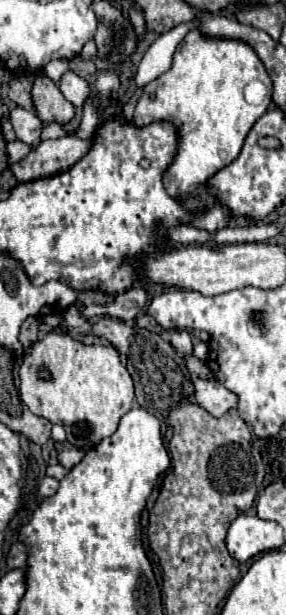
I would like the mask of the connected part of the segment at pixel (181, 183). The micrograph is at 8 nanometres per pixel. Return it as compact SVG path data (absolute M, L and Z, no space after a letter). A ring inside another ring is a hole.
M198 28L190 30L178 44L172 68L144 86L144 94L136 104L134 124L144 126L156 120L168 120L178 126L178 154L164 174L164 186L172 196L180 196L188 210L208 208L208 212L194 216L192 226L216 232L228 224L230 212L214 204L216 192L206 182L240 154L246 134L270 106L270 86L270 76L250 44L230 38L208 38ZM252 80L262 80L268 86L268 96L260 106L244 100L244 88Z

